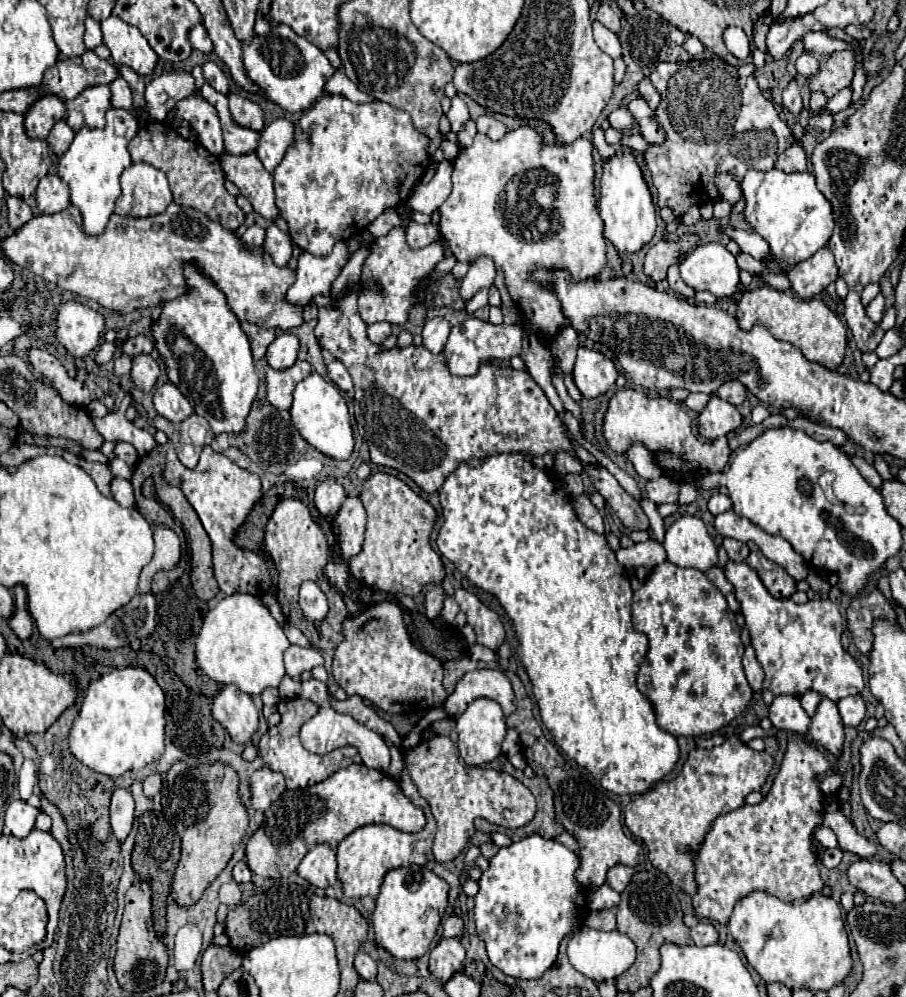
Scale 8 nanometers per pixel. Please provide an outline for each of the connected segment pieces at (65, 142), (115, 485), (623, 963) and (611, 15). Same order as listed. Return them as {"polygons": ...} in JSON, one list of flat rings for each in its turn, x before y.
{"polygons":[[[60,121,60,123,56,123,54,129,50,131,46,143,48,143,48,147,60,157,60,155,64,155,64,151,68,151,72,139,74,139,74,131,68,127,66,121]],[[114,479,112,481,112,495,122,507,134,507,134,491,128,479]],[[582,927,578,933,572,935,568,941,568,959,582,975,590,977,592,981,610,981,620,977,624,971,628,971,636,959,636,947,634,943,618,933,618,931,594,931,588,927]],[[602,3,602,5,600,5,600,9,598,9,598,13,596,13,596,19,598,19,604,27,608,27,610,31,618,31,618,29,620,29,620,17,612,11,610,3]]]}

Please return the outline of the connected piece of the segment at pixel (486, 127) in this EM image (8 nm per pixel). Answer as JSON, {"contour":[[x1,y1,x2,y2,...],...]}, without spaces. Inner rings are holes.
{"contour":[[490,115,478,117,478,119,476,119,476,125,478,125,478,131,480,131,480,133,488,135,488,137,494,139,494,141,496,141,496,139,502,139,504,133,508,131,504,123,500,123,498,119,494,119,494,117,490,117]]}

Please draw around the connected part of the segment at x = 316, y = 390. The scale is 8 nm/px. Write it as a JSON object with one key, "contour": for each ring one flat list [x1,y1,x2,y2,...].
{"contour":[[316,371,300,381,294,389,294,403,290,407,292,423,300,431,300,435,320,453,332,459,348,459,354,449,354,435,350,425,350,415,344,397,332,381,326,381]]}

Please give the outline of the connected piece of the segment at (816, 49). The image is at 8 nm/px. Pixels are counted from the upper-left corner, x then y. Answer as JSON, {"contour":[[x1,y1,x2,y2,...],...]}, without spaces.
{"contour":[[810,31,808,35,804,35,802,45,806,51,812,51,814,55,826,55,826,53,830,55,830,53,840,51,840,49,850,49,848,43,834,39,834,37,828,37,824,33,816,33,816,31]]}

